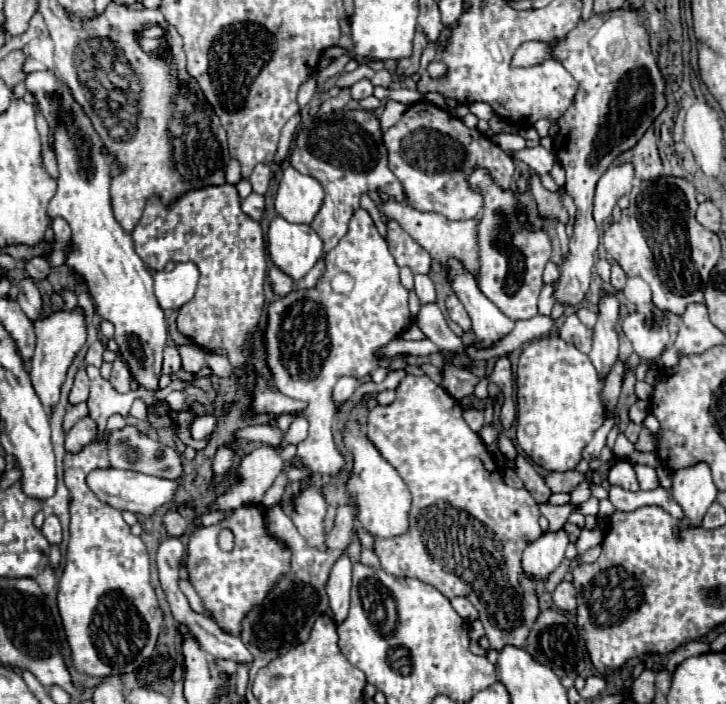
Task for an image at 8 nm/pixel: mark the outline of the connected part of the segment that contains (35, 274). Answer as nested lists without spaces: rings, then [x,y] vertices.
[[[34,257],[26,263],[26,273],[30,279],[34,281],[42,281],[48,277],[50,273],[50,263],[44,259],[44,257]]]

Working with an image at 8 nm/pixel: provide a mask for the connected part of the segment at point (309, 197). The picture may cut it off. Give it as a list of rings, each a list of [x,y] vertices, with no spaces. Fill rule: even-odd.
[[[292,165],[284,169],[274,201],[280,217],[292,223],[312,223],[322,201],[324,189],[314,177],[302,175]]]

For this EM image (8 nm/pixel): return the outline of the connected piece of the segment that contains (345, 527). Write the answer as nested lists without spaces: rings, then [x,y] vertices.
[[[352,503],[340,505],[334,529],[328,533],[328,549],[320,551],[320,549],[312,549],[304,541],[304,537],[294,527],[292,519],[284,513],[280,505],[268,509],[268,529],[272,529],[272,533],[276,533],[276,537],[280,537],[280,541],[284,541],[288,549],[292,549],[292,569],[288,577],[280,577],[278,587],[264,601],[264,605],[254,609],[244,619],[240,639],[244,641],[244,645],[248,645],[248,649],[252,649],[254,655],[254,663],[250,667],[250,679],[256,677],[258,669],[268,665],[278,655],[286,653],[286,649],[294,649],[296,645],[308,641],[314,621],[328,609],[328,595],[326,595],[328,573],[336,563],[336,559],[342,553],[346,553],[348,545],[352,543],[354,525],[356,525],[356,507]]]

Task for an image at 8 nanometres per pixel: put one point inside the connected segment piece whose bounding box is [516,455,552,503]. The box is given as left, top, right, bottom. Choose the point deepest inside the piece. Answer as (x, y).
(532, 481)

